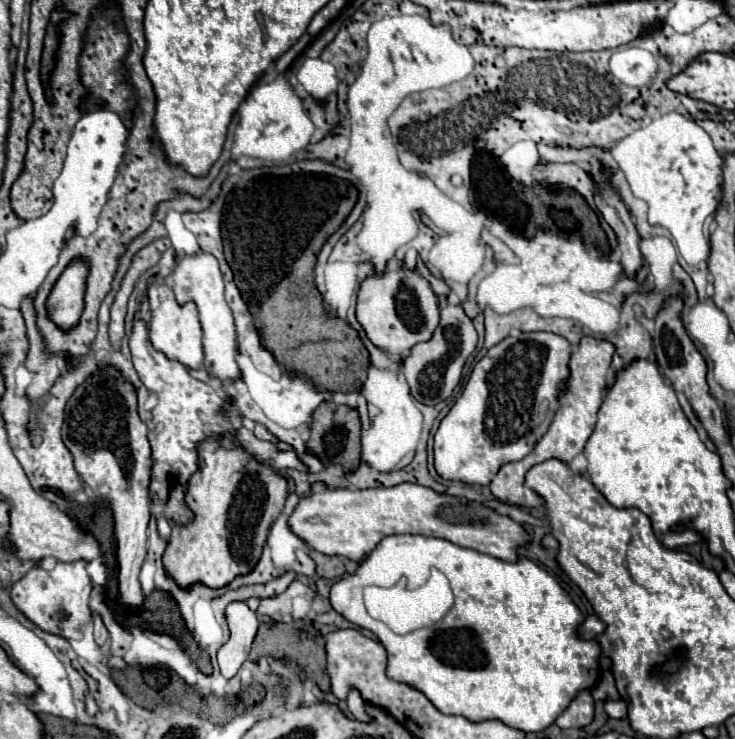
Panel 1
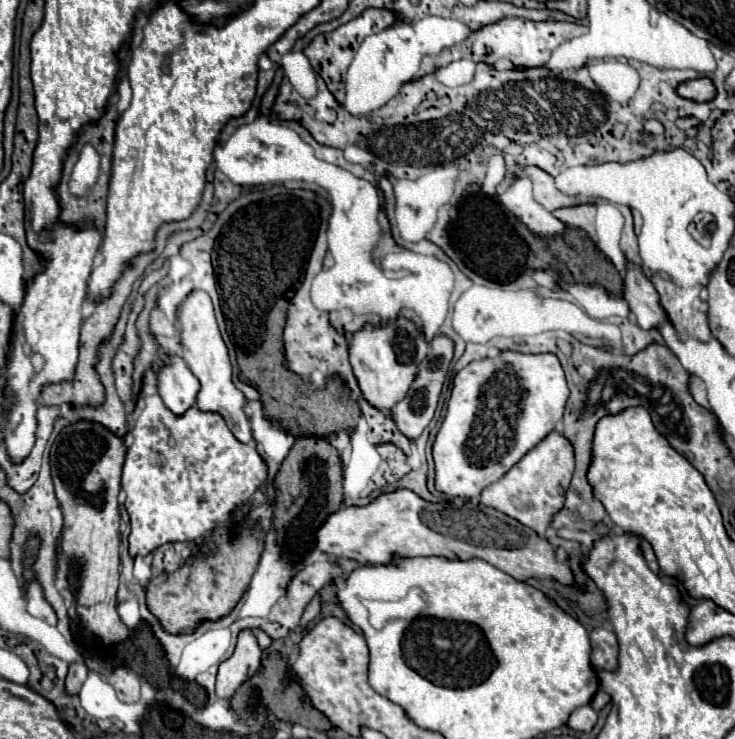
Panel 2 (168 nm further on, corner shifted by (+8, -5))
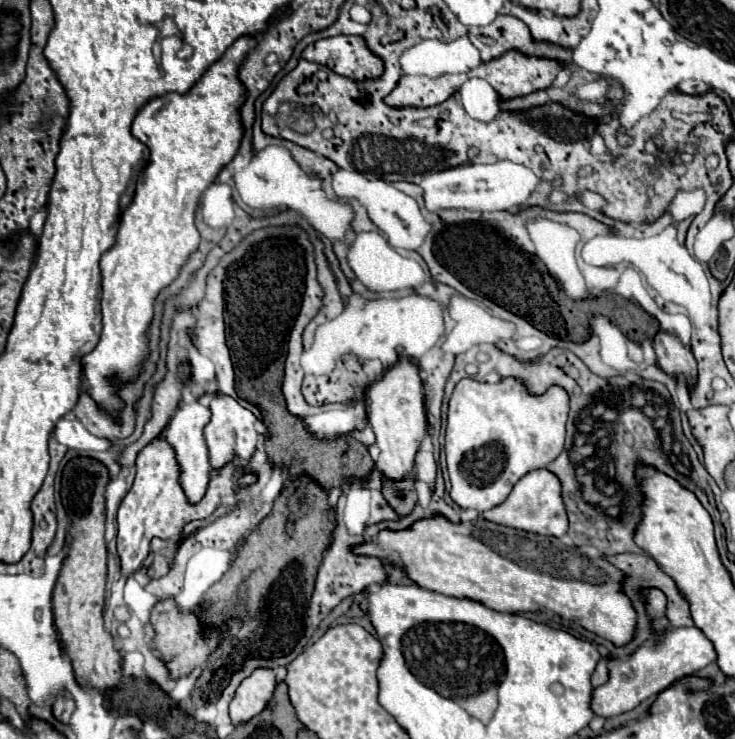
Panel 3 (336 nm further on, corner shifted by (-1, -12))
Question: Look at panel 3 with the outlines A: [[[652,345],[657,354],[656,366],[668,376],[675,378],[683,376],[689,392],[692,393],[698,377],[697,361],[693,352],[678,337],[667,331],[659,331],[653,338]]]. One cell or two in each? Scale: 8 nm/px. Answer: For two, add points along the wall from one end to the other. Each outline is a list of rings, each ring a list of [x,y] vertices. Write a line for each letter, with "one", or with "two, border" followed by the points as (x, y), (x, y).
A: one

